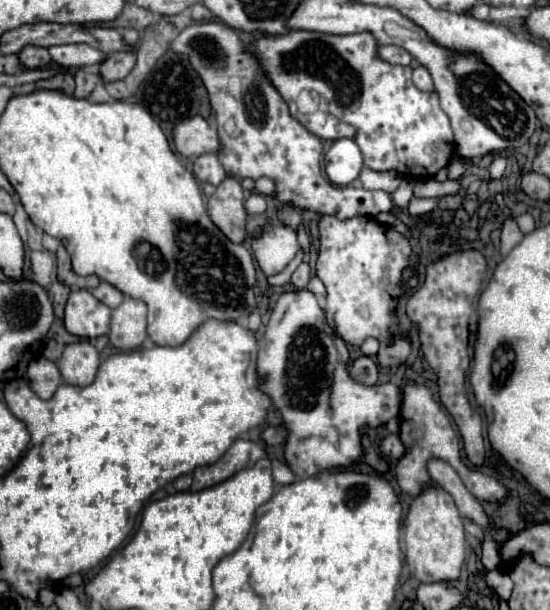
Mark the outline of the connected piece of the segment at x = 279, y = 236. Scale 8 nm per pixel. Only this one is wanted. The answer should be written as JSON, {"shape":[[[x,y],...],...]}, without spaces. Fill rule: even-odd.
{"shape":[[[269,225],[253,237],[253,253],[265,275],[281,273],[299,251],[297,233],[285,225]]]}

